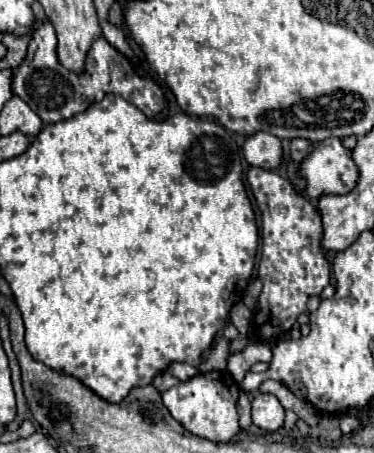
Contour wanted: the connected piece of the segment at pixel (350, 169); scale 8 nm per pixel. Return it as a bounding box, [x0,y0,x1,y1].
[300,138,358,200]

